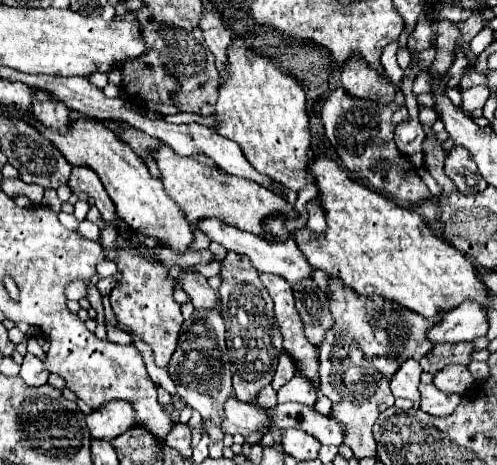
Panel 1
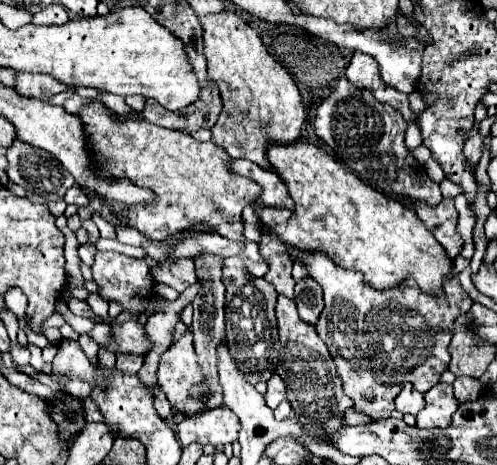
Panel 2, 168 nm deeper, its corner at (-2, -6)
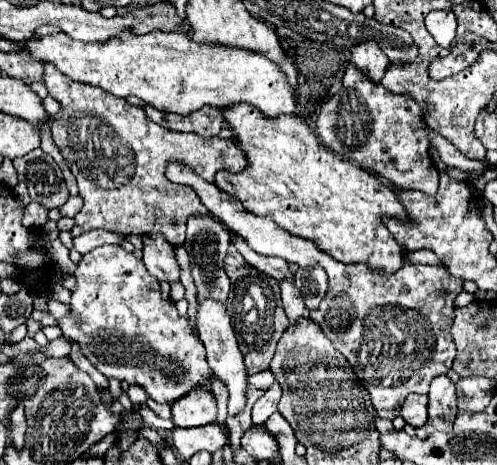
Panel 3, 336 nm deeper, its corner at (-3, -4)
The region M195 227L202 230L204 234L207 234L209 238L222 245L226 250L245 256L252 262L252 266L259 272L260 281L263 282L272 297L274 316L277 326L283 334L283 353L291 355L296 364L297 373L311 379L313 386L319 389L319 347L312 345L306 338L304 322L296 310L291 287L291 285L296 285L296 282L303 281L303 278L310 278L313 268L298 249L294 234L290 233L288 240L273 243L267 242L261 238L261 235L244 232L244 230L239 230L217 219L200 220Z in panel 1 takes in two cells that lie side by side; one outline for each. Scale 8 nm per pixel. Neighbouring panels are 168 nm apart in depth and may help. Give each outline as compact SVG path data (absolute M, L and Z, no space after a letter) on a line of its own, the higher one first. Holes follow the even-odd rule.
M217 219L200 220L195 227L202 230L204 234L207 234L209 238L222 245L226 250L247 257L259 273L276 274L276 276L284 278L285 282L289 282L290 285L296 285L296 282L303 281L303 278L311 277L313 268L298 249L293 233L290 233L288 240L273 243L267 242L261 238L261 235L244 232L244 230L239 230Z
M259 273L260 281L268 289L273 301L273 312L277 321L277 326L283 334L283 353L291 355L292 360L296 364L297 373L303 374L306 378L311 379L315 388L319 389L319 347L312 345L306 338L304 332L304 322L298 310L295 307L295 298L293 290L289 282L285 282L284 278L276 276L276 274Z

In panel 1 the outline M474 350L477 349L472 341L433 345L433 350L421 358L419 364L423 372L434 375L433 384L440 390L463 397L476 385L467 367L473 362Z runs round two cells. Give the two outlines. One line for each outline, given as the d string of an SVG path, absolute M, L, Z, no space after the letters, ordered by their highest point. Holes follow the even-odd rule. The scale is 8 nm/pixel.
M472 341L433 345L433 350L421 358L419 364L423 372L430 372L433 375L439 373L444 366L464 365L467 367L473 362L474 350L477 349L474 348Z
M464 365L444 366L434 375L433 384L444 393L453 393L461 397L476 385L469 368Z

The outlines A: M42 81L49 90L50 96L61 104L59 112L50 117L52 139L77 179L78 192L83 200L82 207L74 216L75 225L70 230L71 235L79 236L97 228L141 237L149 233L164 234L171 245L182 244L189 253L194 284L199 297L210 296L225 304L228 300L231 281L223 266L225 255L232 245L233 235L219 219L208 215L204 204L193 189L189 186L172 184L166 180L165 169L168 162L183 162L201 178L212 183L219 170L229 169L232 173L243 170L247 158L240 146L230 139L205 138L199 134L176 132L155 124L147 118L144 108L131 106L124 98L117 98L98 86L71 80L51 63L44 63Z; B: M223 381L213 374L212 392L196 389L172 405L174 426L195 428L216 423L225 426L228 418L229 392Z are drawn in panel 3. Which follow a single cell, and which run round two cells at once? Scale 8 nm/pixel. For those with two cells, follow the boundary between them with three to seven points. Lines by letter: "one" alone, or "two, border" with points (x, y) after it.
A: two, border (207, 214), (192, 214), (186, 220), (182, 245)
B: two, border (212, 392), (216, 405), (217, 422)

